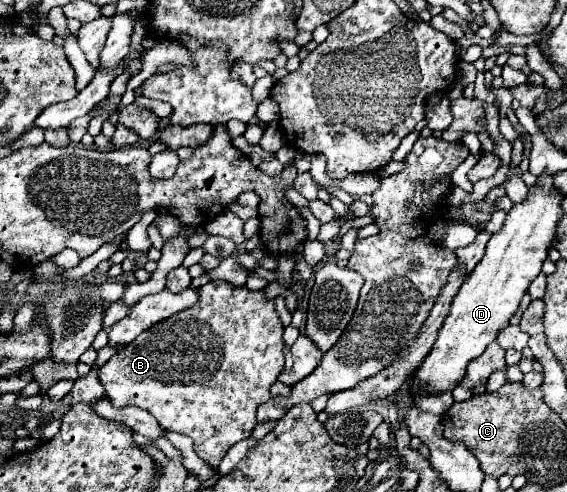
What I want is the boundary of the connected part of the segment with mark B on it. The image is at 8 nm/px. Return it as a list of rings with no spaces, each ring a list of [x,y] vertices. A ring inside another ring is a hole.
[[[210,281],[200,287],[198,305],[152,325],[132,343],[120,347],[120,353],[96,371],[114,407],[134,405],[146,409],[158,419],[162,429],[192,437],[200,459],[216,469],[236,441],[252,435],[256,427],[256,409],[270,399],[270,387],[278,381],[284,367],[282,331],[284,325],[274,303],[266,301],[262,291],[232,287],[226,281]]]

